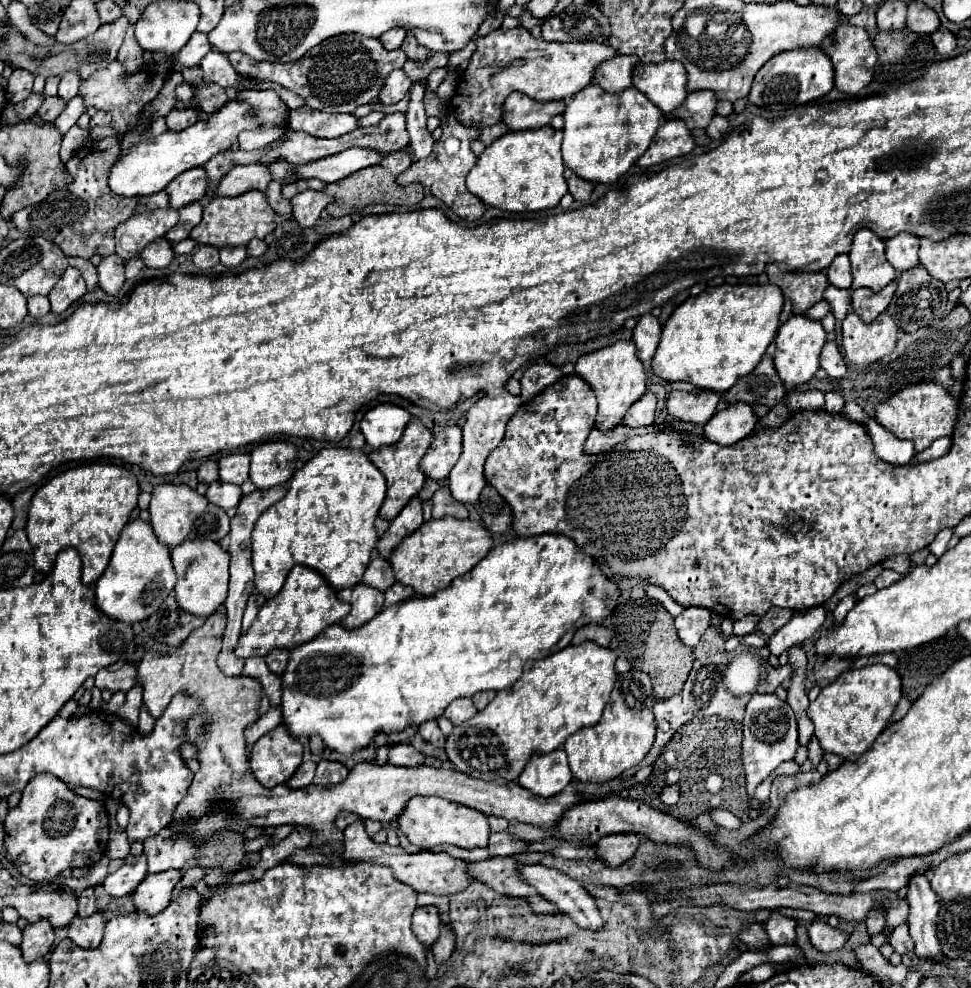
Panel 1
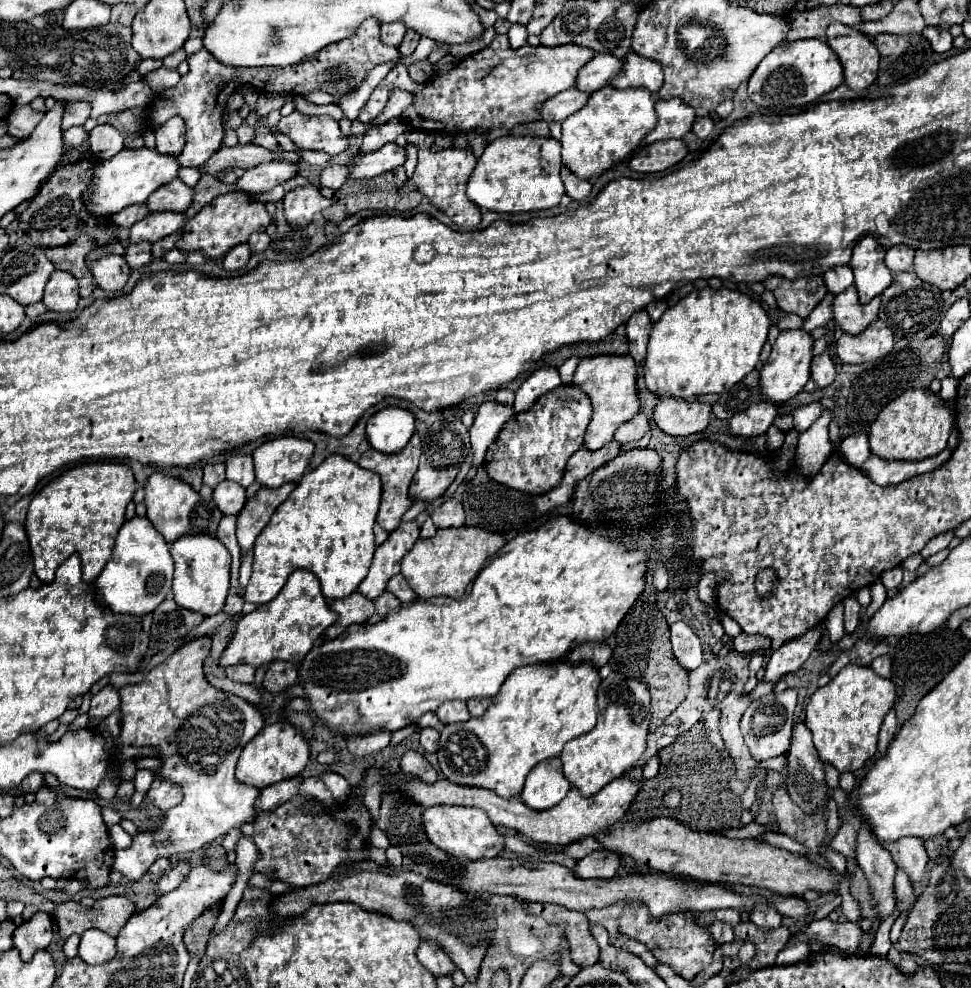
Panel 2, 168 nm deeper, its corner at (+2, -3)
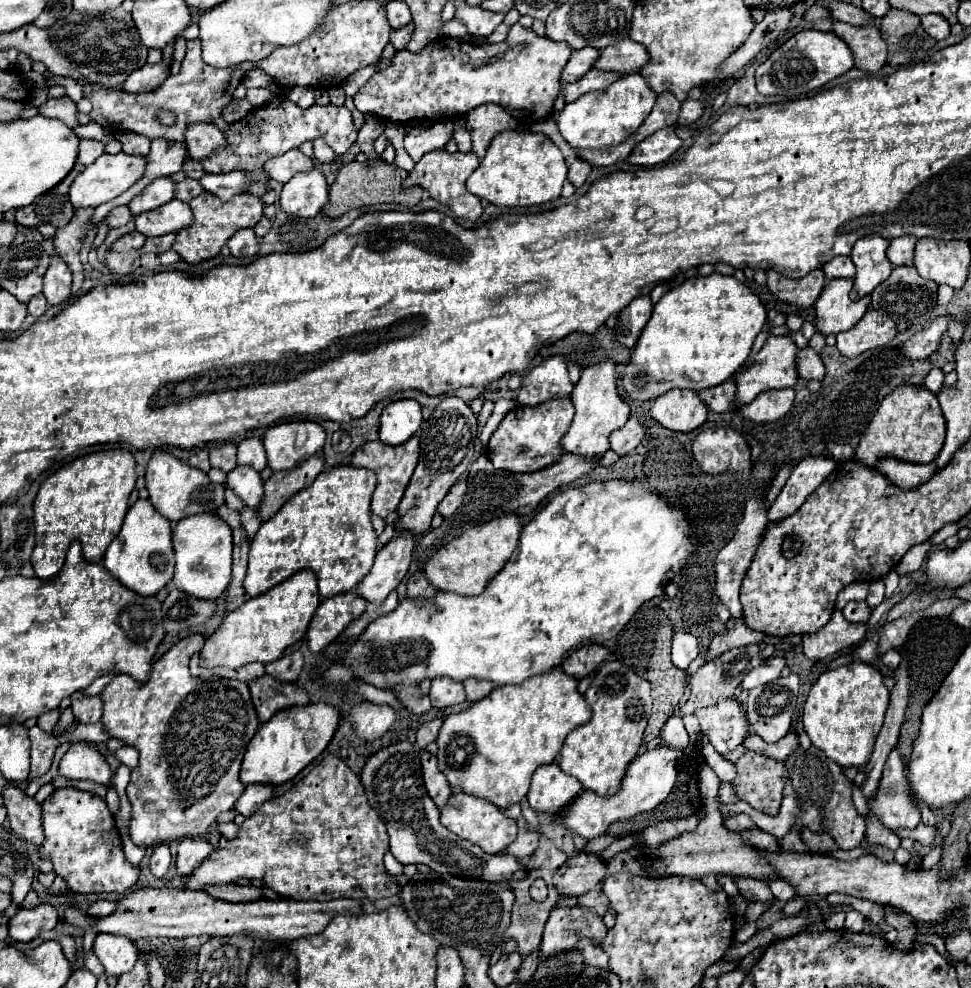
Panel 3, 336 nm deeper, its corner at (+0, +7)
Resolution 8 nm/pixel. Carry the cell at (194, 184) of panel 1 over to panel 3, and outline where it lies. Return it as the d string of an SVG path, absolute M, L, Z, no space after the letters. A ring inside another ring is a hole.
M158 178L152 184L148 184L138 196L134 196L128 204L132 216L138 216L142 212L154 210L174 198L174 182L172 178Z

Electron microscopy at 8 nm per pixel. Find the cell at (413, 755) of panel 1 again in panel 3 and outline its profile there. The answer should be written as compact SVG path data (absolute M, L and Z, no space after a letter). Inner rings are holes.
M422 752L420 758L422 758L422 776L424 776L424 786L428 790L428 796L434 800L438 808L444 808L444 804L448 802L448 796L452 796L452 788L446 776L438 770L436 758L432 754Z

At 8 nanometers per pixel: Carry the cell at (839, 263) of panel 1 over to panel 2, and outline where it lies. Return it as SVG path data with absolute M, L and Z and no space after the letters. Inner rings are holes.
M836 266L836 268L830 268L828 272L824 272L824 282L826 282L828 292L840 294L842 290L846 290L848 286L854 284L854 276L848 266Z

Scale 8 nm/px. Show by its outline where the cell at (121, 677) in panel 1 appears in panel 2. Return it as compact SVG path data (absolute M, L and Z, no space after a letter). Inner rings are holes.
M110 684L92 696L92 706L90 706L92 718L106 718L118 708L120 708L120 694L118 694L118 688Z

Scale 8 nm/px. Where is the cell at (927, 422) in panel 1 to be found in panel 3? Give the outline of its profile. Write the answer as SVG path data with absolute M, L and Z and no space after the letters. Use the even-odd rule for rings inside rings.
M900 386L878 406L870 426L866 428L856 448L854 460L870 466L878 466L878 462L884 458L928 464L942 450L944 436L946 436L946 420L940 410L936 394L920 386Z

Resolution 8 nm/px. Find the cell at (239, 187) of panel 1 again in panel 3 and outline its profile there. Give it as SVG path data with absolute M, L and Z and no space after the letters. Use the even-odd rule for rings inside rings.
M290 150L284 156L276 156L274 160L270 160L264 166L264 170L272 180L286 184L298 172L314 170L314 162L312 162L312 158L304 156L300 150Z

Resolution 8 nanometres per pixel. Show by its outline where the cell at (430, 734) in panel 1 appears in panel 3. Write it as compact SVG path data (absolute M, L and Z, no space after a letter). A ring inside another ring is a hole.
M434 718L434 720L430 720L430 722L424 722L424 724L420 726L418 734L416 734L416 736L418 736L416 744L418 744L420 748L426 748L426 744L430 744L430 742L434 742L434 740L438 738L440 726L442 726L442 718Z

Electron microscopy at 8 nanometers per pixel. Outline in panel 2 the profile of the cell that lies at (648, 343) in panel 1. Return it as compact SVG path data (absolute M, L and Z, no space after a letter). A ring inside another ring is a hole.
M646 310L632 314L632 318L626 322L630 356L636 360L636 364L642 364L646 358L646 344L650 338L650 330L652 330L652 322Z

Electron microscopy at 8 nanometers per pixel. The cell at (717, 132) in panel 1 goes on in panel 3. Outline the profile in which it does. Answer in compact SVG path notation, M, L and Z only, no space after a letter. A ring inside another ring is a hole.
M688 98L682 102L682 110L680 110L680 116L678 116L678 124L692 124L700 118L702 114L702 104Z

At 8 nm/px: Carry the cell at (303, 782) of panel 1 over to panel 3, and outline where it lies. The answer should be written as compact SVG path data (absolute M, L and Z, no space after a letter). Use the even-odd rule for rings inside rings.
M252 784L252 786L244 788L242 796L234 804L234 810L238 814L242 814L244 818L248 818L248 816L252 816L252 812L256 812L270 798L272 798L272 786Z

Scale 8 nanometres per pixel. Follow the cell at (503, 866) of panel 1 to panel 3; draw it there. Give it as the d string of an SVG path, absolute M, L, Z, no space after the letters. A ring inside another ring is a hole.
M600 946L580 948L580 950L582 950L584 962L586 962L588 966L594 966L594 968L608 968L608 956L606 956L606 952L604 952Z

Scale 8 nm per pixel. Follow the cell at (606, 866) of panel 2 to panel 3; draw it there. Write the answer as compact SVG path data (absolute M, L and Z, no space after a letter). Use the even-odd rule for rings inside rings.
M576 854L554 874L554 888L564 898L578 898L592 890L606 876L606 862L596 854Z

